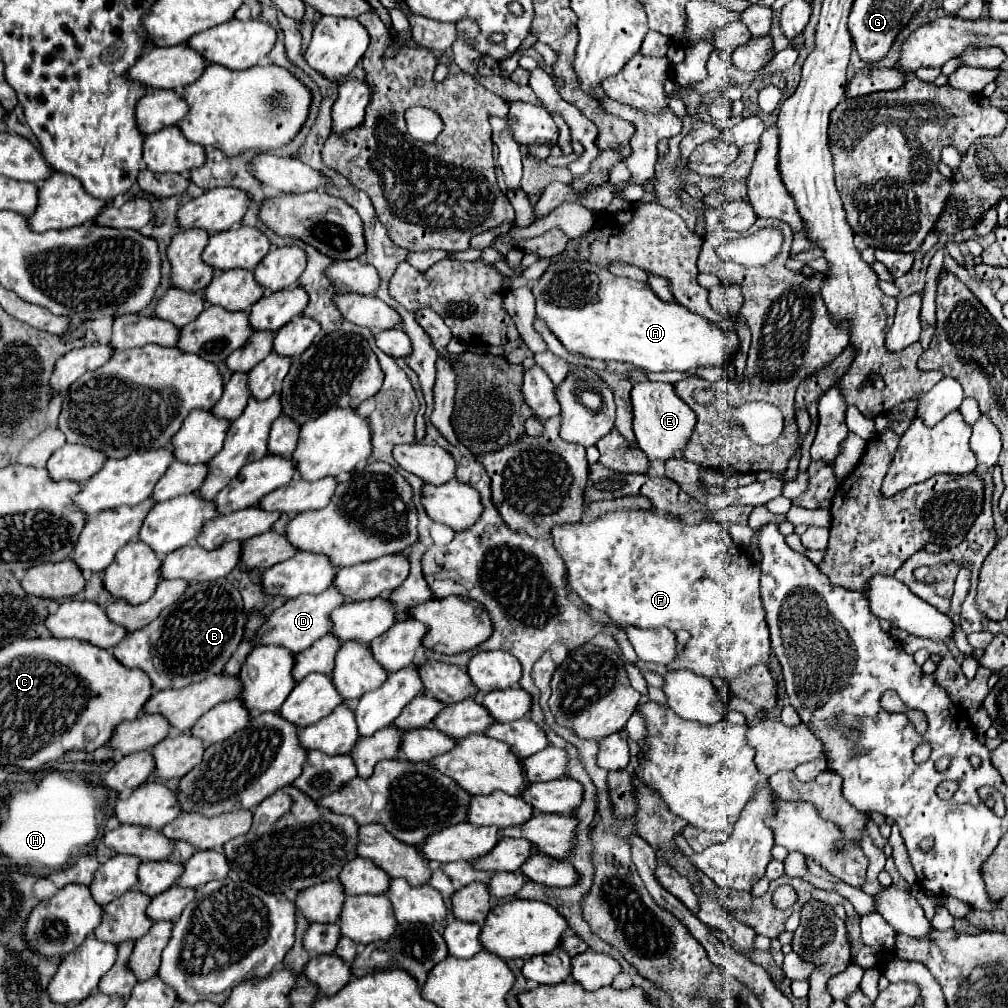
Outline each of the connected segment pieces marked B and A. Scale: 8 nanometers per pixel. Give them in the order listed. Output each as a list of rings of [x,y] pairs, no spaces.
[[[218,578],[214,582],[196,582],[186,588],[178,602],[164,608],[160,616],[148,624],[148,628],[130,632],[112,650],[112,654],[126,668],[140,668],[148,672],[156,690],[182,688],[184,684],[222,674],[224,664],[242,640],[244,624],[246,612],[242,596],[226,578]]]
[[[560,260],[552,264],[540,282],[532,286],[532,292],[536,296],[536,316],[548,322],[548,328],[560,338],[568,352],[582,354],[586,358],[632,362],[650,372],[686,372],[706,366],[724,368],[740,350],[736,332],[724,332],[708,318],[678,302],[664,302],[654,294],[648,282],[618,278],[586,260]]]

